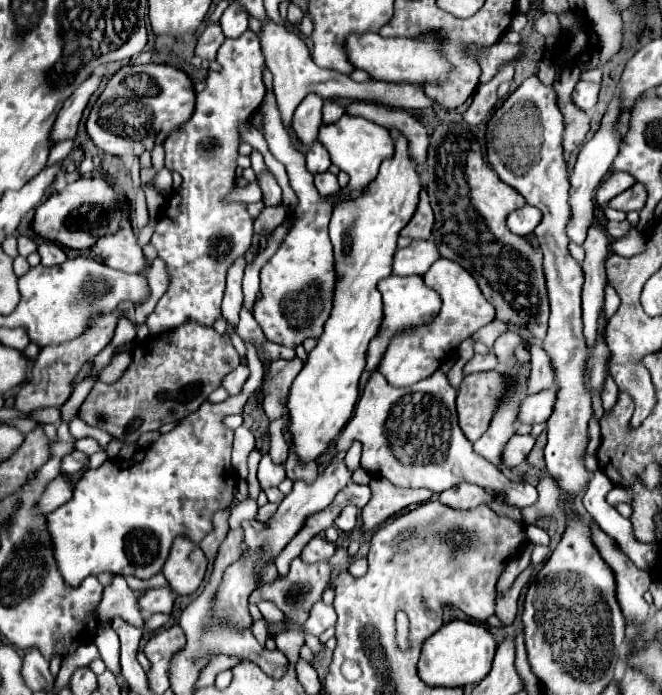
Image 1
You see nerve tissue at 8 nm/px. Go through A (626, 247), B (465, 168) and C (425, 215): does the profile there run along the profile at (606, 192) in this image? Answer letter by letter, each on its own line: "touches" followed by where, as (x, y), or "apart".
A: apart
B: apart
C: apart

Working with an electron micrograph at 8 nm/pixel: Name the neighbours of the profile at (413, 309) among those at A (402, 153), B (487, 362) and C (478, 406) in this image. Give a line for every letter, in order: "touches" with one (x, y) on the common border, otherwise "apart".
A: touches (381, 320)
B: apart
C: apart

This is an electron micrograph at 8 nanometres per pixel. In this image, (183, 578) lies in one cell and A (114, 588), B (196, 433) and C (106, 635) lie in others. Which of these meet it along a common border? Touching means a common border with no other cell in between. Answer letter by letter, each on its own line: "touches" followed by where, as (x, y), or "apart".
A: apart
B: touches (171, 546)
C: apart

